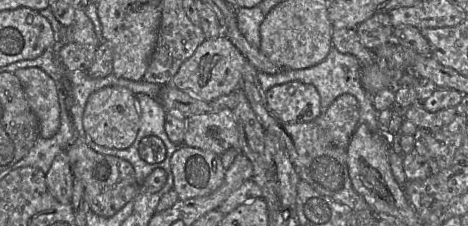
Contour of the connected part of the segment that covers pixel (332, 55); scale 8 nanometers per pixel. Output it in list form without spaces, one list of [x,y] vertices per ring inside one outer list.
[[[332,46],[326,58],[317,65],[300,70],[281,70],[276,74],[258,73],[257,79],[263,91],[267,91],[273,86],[291,81],[298,81],[313,85],[320,95],[322,112],[325,111],[340,95],[351,94],[359,103],[359,123],[365,124],[372,132],[384,137],[389,144],[389,139],[391,139],[391,137],[379,132],[379,123],[377,118],[378,111],[373,107],[372,96],[361,84],[361,68],[362,66],[355,56],[341,53]]]

